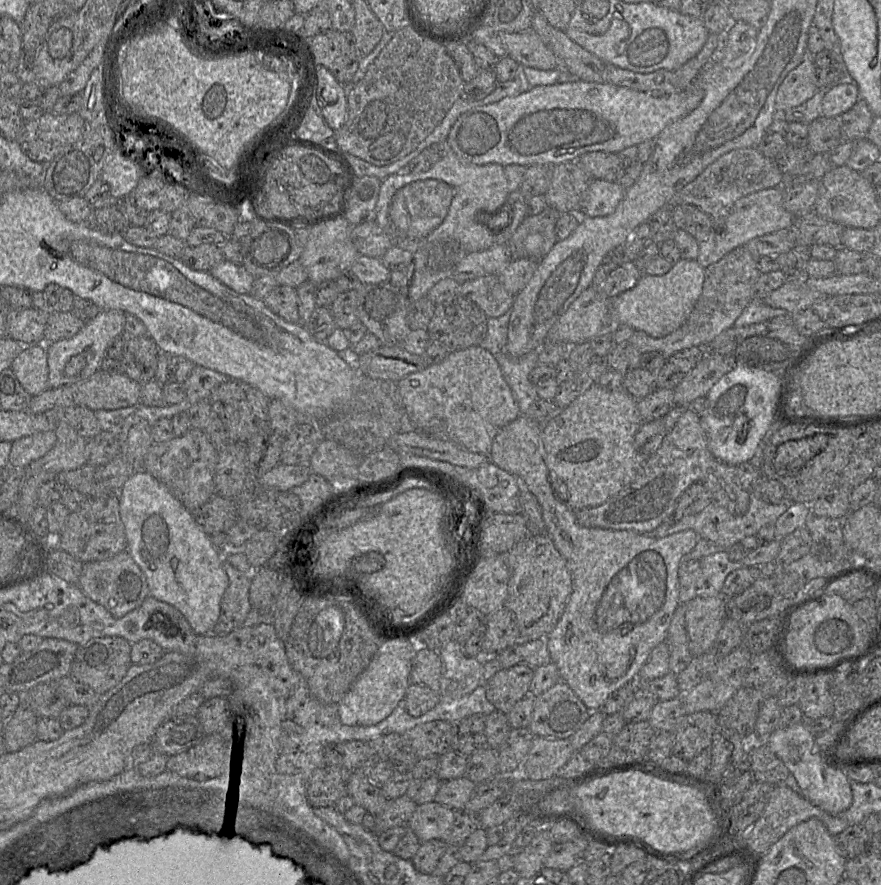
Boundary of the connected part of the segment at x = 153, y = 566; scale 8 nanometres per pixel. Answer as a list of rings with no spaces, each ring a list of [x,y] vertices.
[[[144,469],[137,470],[118,493],[120,517],[125,527],[128,552],[143,571],[149,595],[176,608],[198,635],[210,634],[220,615],[221,599],[229,580],[224,570],[224,555],[200,529],[192,514],[158,479]]]

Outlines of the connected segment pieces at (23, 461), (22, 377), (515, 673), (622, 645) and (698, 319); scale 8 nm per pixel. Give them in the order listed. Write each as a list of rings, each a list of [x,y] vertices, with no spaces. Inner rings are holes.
[[[55,430],[36,432],[12,442],[9,454],[11,468],[26,468],[33,461],[43,457],[55,445]]]
[[[45,343],[25,346],[10,368],[32,397],[49,389],[49,367]]]
[[[526,663],[503,668],[485,682],[487,699],[504,714],[530,693],[534,669]]]
[[[519,415],[515,420],[504,426],[495,436],[492,442],[489,460],[500,469],[515,475],[520,480],[521,484],[536,497],[542,512],[545,534],[552,540],[555,548],[566,562],[566,566],[572,579],[572,592],[559,621],[551,633],[545,638],[545,641],[550,654],[550,659],[558,668],[560,679],[574,691],[589,710],[600,711],[606,699],[613,692],[632,681],[638,680],[639,672],[647,662],[652,650],[658,644],[665,642],[673,614],[677,606],[680,604],[678,587],[679,566],[682,557],[695,548],[699,540],[699,536],[691,529],[673,533],[662,538],[656,538],[649,534],[639,534],[627,530],[611,530],[596,527],[584,527],[580,525],[576,520],[574,510],[571,509],[564,501],[559,499],[552,487],[550,482],[550,472],[543,457],[540,433],[541,427],[536,420],[525,415]]]
[[[746,245],[739,246],[719,261],[705,268],[702,292],[686,321],[672,333],[654,338],[635,330],[628,342],[640,353],[656,351],[666,359],[673,354],[695,346],[706,346],[724,330],[732,327],[748,303],[753,299],[753,287],[760,276],[758,259]]]

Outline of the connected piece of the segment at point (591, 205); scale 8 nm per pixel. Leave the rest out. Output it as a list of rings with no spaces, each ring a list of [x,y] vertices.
[[[591,179],[582,204],[584,216],[607,216],[615,211],[623,199],[625,189],[617,181]]]

